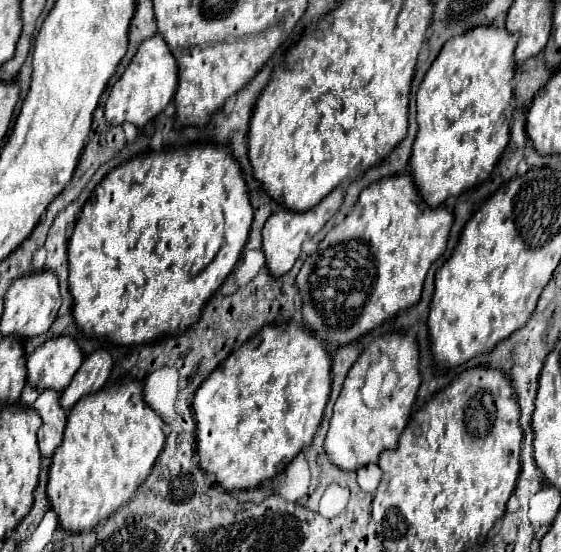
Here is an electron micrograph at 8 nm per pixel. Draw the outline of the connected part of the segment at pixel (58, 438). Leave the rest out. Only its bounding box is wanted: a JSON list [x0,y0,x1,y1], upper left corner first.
[34,391,66,457]

